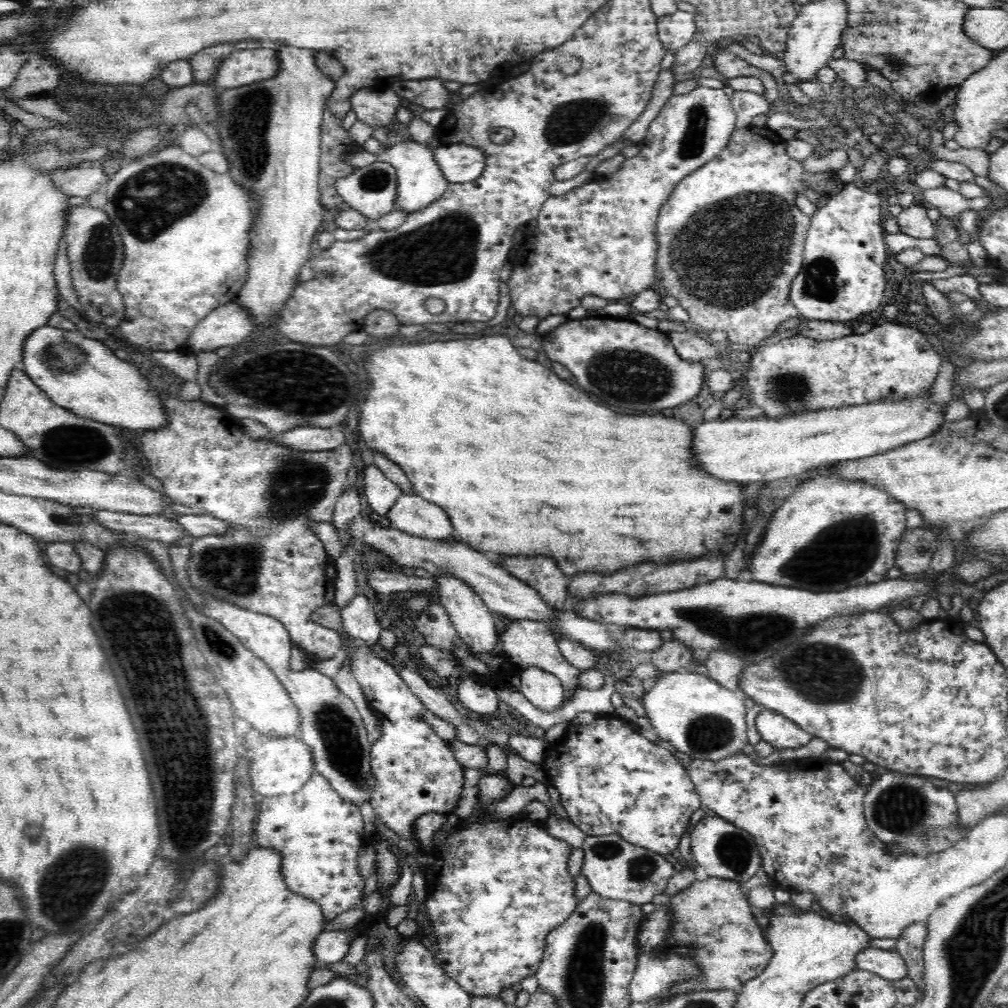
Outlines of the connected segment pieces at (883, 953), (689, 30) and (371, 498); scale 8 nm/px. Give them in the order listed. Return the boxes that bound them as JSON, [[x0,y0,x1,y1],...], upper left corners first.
[[855,948,907,982],[657,10,697,54],[363,465,402,516]]

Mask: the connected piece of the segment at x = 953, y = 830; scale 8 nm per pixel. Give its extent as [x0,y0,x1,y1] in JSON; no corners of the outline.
[863,771,968,855]

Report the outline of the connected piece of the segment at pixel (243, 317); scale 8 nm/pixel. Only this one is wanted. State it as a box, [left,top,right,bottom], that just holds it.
[185,300,256,353]

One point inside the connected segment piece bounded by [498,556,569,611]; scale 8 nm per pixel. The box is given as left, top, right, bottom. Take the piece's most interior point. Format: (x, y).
(539, 572)

